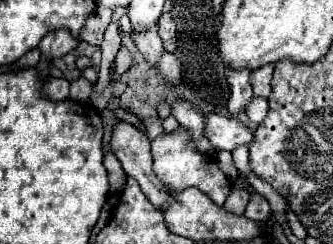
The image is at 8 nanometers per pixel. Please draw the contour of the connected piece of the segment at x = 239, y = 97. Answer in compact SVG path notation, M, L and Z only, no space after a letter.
M225 68L225 74L227 74L229 86L231 86L231 98L229 98L227 110L231 116L239 116L241 112L245 112L245 104L249 104L249 100L253 98L249 70L235 72L231 68Z

